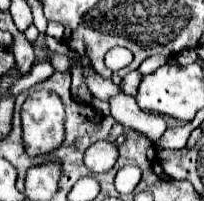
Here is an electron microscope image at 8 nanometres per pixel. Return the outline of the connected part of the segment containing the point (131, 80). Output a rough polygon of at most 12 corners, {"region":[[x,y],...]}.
{"region":[[138,70],[122,78],[120,88],[126,94],[134,96],[142,74]]}

